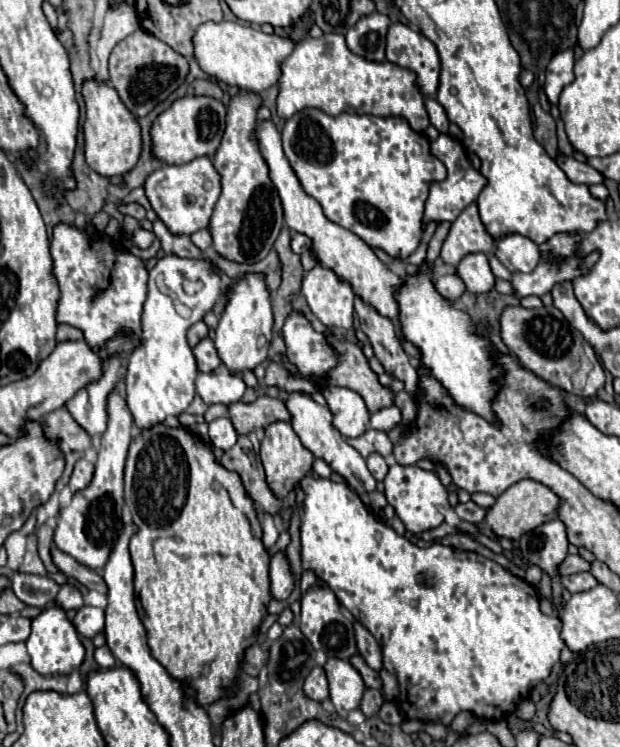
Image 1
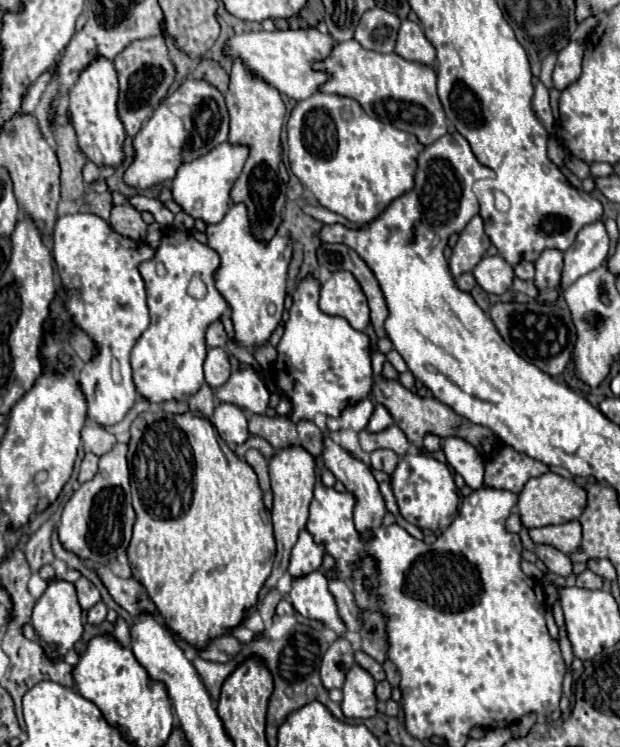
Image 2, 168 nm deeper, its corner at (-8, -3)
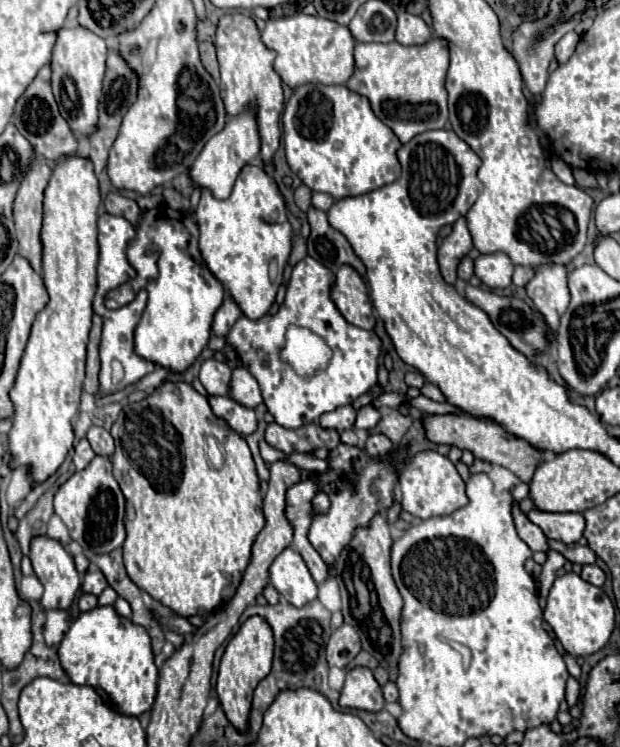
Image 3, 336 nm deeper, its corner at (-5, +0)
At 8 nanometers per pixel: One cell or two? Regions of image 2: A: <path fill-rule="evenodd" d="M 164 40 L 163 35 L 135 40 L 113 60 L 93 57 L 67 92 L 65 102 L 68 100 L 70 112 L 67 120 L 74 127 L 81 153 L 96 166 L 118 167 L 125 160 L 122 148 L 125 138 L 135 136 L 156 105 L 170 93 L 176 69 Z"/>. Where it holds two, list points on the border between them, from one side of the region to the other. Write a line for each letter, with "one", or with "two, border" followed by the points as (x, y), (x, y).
A: two, border (113, 60), (112, 63), (118, 82), (116, 114), (126, 136)

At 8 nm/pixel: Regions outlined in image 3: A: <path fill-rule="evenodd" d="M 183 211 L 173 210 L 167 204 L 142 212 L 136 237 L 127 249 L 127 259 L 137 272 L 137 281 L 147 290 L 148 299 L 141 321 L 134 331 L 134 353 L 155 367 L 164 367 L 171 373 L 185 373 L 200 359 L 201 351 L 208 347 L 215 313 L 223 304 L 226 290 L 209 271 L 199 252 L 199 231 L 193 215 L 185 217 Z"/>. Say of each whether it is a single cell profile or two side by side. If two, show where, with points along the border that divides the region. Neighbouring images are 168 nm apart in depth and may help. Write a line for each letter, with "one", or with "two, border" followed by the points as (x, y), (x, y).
A: one

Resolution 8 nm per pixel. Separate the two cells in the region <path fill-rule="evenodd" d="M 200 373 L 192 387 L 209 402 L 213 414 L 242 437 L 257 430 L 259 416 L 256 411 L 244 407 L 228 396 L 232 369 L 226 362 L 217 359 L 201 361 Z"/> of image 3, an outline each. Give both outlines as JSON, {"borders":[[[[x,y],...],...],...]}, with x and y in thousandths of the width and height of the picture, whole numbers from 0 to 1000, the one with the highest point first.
{"borders":[[[[344,479],[324,485],[319,507],[324,509],[332,525],[337,525],[339,530],[368,529],[374,503],[374,494],[369,489]]],[[[319,506],[313,507],[310,518],[334,534],[344,554],[382,582],[394,585],[415,576],[418,557],[411,549],[387,542],[368,529],[339,530]]]]}

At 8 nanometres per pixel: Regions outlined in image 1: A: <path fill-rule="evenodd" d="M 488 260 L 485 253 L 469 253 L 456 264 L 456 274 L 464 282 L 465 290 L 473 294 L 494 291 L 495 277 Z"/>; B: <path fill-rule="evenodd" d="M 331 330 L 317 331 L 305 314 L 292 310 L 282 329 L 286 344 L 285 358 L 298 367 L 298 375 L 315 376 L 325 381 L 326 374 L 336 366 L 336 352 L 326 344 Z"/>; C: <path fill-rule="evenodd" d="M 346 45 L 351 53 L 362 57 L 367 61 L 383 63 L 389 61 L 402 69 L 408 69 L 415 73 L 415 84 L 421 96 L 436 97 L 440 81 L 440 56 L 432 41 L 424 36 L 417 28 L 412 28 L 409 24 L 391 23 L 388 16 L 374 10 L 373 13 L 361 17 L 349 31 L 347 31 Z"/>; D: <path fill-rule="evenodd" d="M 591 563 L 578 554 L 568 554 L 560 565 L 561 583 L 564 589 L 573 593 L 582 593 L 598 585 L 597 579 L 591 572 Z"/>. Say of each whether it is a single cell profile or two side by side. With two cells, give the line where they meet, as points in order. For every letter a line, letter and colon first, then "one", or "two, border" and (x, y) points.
A: one
B: one
C: two, border (392, 23), (386, 31), (384, 55), (387, 59)
D: two, border (590, 572), (580, 571), (561, 576)

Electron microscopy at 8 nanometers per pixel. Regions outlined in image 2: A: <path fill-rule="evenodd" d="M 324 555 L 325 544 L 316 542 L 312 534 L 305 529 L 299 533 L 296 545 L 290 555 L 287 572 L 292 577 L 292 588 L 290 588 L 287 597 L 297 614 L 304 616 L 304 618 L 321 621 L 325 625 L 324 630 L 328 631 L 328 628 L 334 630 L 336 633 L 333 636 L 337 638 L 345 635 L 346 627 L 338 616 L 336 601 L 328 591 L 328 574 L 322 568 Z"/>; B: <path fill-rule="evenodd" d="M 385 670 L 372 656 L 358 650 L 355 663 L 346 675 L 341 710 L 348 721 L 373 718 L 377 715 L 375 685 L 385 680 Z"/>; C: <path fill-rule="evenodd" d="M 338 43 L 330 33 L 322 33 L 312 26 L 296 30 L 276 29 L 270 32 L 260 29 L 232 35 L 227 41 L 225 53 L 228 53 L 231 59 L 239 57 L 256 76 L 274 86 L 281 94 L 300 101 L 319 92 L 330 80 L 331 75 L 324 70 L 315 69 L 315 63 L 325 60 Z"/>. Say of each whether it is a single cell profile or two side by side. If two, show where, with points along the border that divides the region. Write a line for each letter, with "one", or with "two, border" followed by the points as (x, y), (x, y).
A: two, border (322, 570), (314, 569), (292, 577)
B: two, border (355, 663), (357, 662), (363, 667), (376, 682)
C: one

